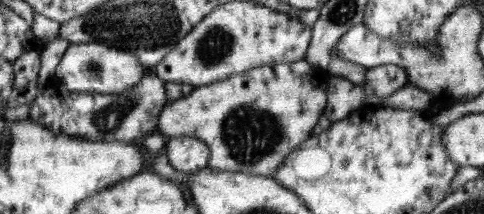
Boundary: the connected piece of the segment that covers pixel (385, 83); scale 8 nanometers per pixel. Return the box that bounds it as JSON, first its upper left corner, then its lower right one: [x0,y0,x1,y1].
[365,64,408,98]

